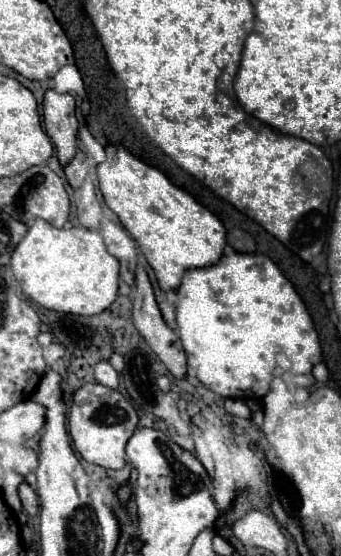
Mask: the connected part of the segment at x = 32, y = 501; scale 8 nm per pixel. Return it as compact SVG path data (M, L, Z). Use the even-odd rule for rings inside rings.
M23 481L23 483L19 485L19 499L21 499L21 503L23 503L23 509L25 509L29 515L35 515L35 513L39 511L37 493L35 493L35 489L33 489L27 481Z

